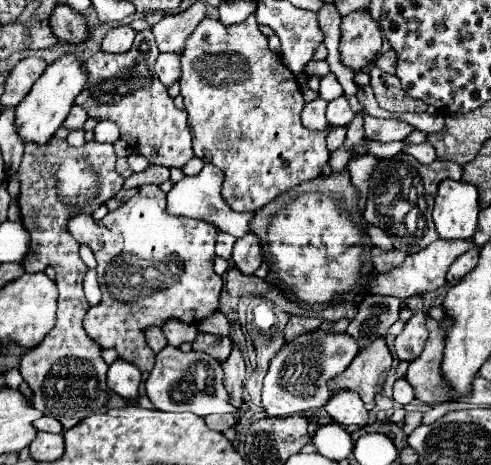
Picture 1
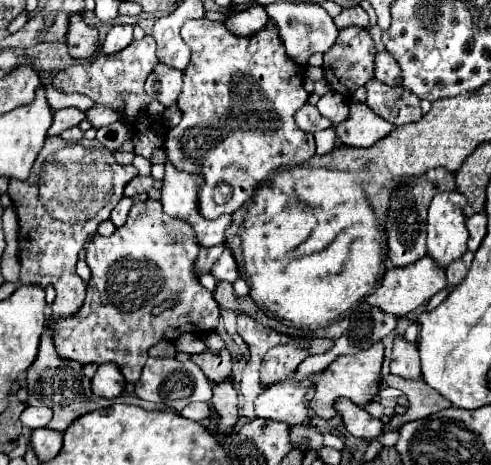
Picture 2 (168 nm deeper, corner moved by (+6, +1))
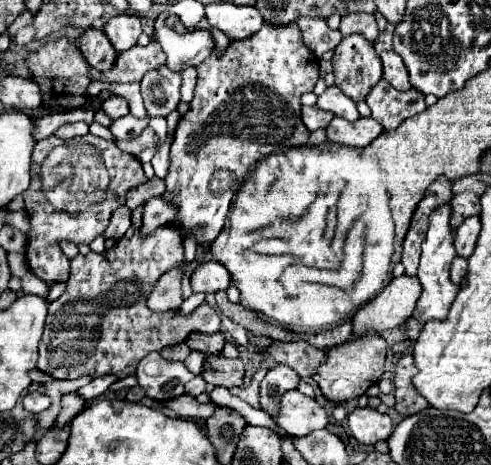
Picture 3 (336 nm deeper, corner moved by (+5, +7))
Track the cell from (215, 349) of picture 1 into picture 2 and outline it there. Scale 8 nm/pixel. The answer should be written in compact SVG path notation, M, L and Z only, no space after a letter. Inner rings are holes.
M224 349L218 355L212 353L200 353L190 357L208 377L210 383L222 383L222 381L232 381L232 355Z

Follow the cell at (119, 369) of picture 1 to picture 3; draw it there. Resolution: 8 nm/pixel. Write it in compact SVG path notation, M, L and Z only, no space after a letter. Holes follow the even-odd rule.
M103 375L103 377L93 379L89 385L81 387L79 393L81 393L83 397L87 397L87 401L91 401L91 399L99 397L101 393L105 393L105 391L115 383L115 381L117 381L117 377L113 377L113 375Z

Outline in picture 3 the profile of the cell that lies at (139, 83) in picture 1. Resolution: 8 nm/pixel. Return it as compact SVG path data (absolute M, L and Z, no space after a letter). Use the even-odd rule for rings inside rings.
M151 39L149 45L133 45L127 51L121 51L111 65L109 71L89 69L93 81L107 81L107 83L141 83L143 75L151 69L157 69L165 63L165 53L161 45Z

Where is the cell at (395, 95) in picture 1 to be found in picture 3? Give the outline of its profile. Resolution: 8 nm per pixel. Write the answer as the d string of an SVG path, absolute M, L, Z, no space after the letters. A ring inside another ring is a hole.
M379 81L367 95L367 105L371 107L371 117L381 121L381 125L391 131L397 129L407 117L425 111L425 95L417 89L399 91L387 81Z

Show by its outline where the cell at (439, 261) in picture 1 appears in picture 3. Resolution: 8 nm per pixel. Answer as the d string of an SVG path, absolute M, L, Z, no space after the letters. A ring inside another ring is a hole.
M401 275L371 301L367 301L353 317L353 333L381 333L385 329L405 323L421 297L421 283L417 275Z

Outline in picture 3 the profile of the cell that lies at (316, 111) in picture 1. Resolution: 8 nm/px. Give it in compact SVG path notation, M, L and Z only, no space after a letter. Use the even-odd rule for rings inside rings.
M303 107L301 109L301 117L303 117L303 123L309 131L315 131L315 129L325 129L331 119L333 119L333 113L329 111L323 111L319 107Z

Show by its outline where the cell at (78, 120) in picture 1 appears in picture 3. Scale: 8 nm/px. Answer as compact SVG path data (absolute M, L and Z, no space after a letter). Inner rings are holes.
M77 107L77 109L67 109L67 111L53 111L45 117L35 119L35 139L47 139L49 135L53 135L61 125L65 123L73 123L73 121L85 121L85 123L93 123L93 109L85 109L85 107Z

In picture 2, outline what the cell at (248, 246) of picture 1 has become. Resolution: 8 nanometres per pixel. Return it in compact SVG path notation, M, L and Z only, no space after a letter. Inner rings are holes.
M226 247L224 253L220 255L220 259L212 265L210 269L210 275L216 279L216 281L228 281L228 283L234 283L238 279L238 267L236 267L236 261L232 257L232 251Z

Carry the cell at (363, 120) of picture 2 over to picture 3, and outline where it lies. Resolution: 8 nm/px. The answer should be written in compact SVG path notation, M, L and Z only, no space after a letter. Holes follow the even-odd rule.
M335 117L327 127L327 137L333 143L343 145L355 145L365 147L369 145L379 133L383 131L383 125L375 121L373 117L361 117L357 121L345 121L343 117Z

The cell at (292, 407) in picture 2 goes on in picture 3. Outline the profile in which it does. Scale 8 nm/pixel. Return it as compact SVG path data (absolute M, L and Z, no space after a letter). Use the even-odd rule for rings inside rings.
M291 389L281 395L281 407L277 415L273 415L273 421L289 435L303 437L315 429L327 427L329 417L315 399L309 399L297 389Z

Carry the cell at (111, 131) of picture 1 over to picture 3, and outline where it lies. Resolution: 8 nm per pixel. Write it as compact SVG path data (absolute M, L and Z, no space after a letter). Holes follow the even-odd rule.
M125 115L125 117L119 117L115 119L111 125L109 125L109 131L113 133L115 141L121 141L121 139L133 139L137 137L145 127L147 127L149 119L137 119L133 115Z

